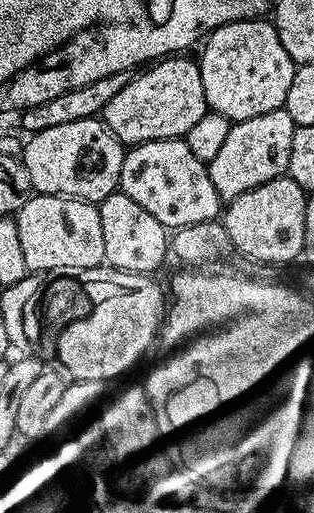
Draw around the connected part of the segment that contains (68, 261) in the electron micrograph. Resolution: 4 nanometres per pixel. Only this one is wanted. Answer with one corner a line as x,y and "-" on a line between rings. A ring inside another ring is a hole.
47,193
32,195
28,203
18,209
16,220
24,263
28,263
31,271
39,269
49,274
64,269
87,269
105,262
104,234
97,204
79,201
77,197
53,197

